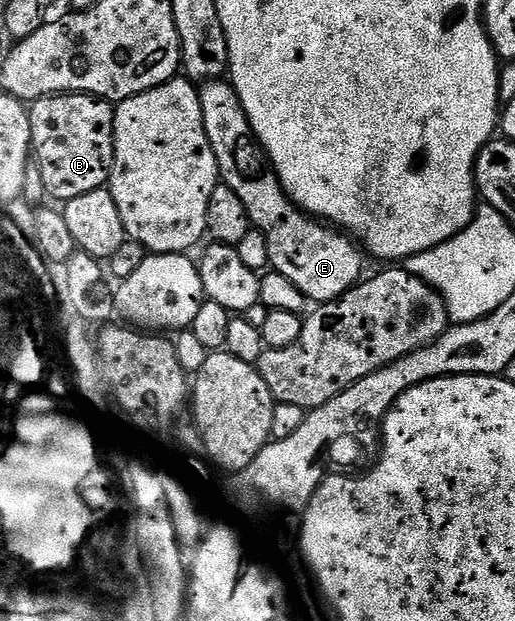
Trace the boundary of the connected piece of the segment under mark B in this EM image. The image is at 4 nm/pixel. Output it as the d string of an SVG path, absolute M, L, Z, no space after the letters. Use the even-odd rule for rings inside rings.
M58 93L34 101L28 112L33 137L31 154L38 162L50 199L68 200L108 183L113 168L114 103L92 93Z

